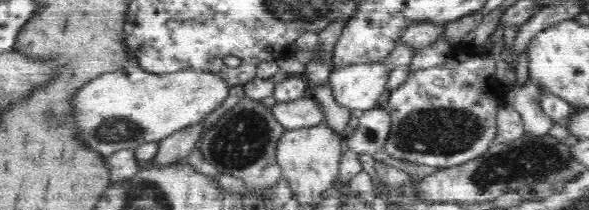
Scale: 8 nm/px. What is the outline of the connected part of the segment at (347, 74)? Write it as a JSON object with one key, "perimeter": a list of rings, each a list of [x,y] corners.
{"perimeter":[[[383,62],[346,67],[336,65],[335,71],[331,70],[329,86],[337,105],[349,111],[365,112],[378,107],[390,72]]]}

